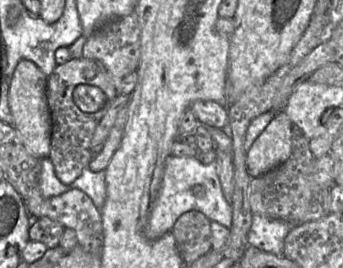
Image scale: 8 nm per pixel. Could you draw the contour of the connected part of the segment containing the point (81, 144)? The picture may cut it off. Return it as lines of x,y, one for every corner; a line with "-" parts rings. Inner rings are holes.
80,57
76,59
71,59
66,63
58,64
55,67
54,71
47,77
46,96
47,96
47,103
48,103
48,107
49,107
49,111
51,115
51,123
52,123
51,146
50,146
48,159
50,159
51,162
53,163
55,174
60,179
60,181
64,184
70,185
81,175
82,171
88,167
92,158
100,151
103,144
106,142
108,135
104,139
104,141
102,141
102,136
98,132
97,127
99,122
103,118
103,116
110,109
115,99
119,96
119,92
117,87
114,84
114,81
112,80
112,78
107,73
106,69
103,67
101,63
92,59
86,59
86,58
-
99,65
100,65
100,72
97,73
97,75
94,78
88,78
86,74
88,74
90,71
99,71

